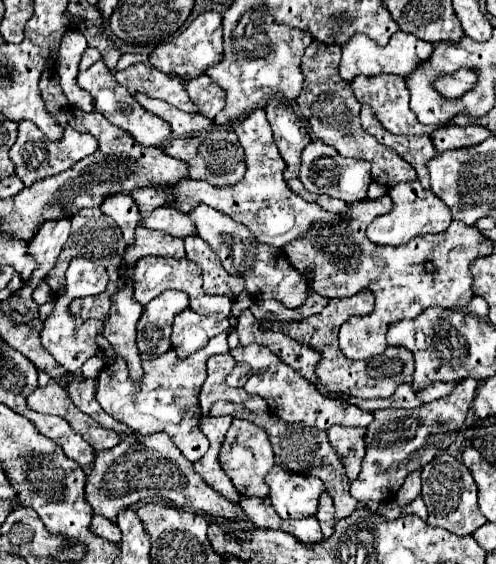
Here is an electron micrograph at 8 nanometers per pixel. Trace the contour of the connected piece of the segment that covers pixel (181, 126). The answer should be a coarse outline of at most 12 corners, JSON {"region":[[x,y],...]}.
{"region":[[131,92],[145,110],[163,118],[173,136],[185,138],[213,122],[185,114],[163,100]]}

